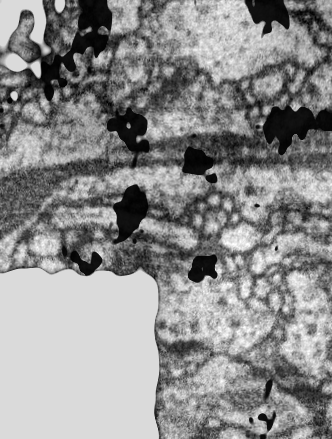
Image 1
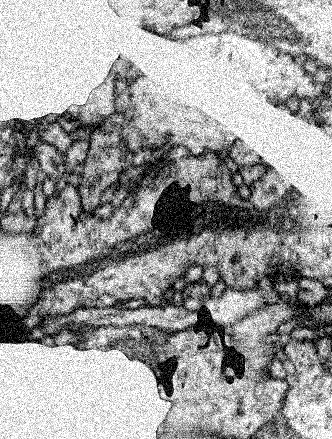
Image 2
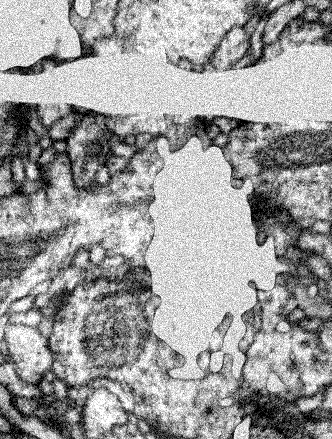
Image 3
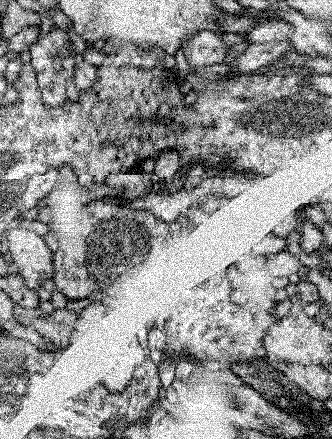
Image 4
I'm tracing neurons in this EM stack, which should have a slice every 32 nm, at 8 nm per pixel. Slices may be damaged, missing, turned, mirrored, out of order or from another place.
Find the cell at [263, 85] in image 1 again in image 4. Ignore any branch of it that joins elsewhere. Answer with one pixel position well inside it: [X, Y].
[206, 51]

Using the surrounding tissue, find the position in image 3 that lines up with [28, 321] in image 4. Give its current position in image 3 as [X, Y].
[28, 411]

